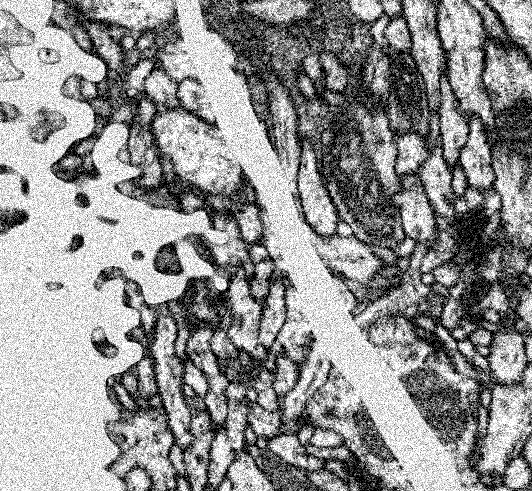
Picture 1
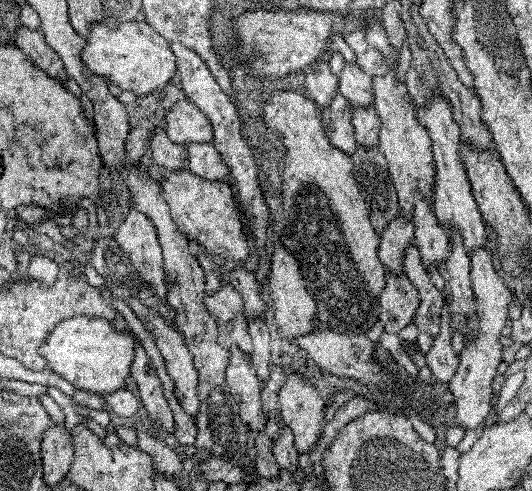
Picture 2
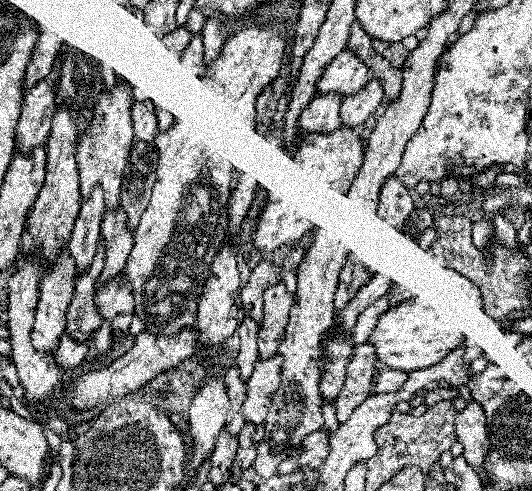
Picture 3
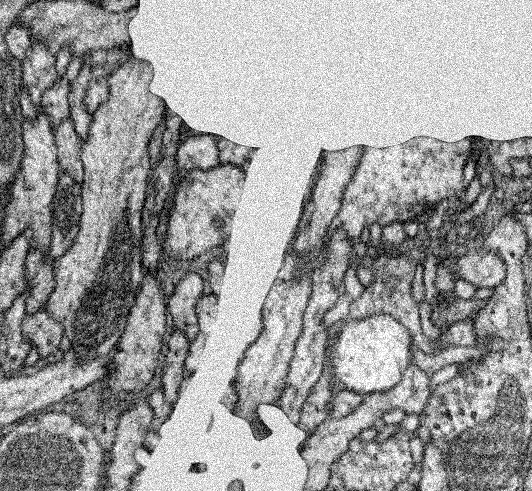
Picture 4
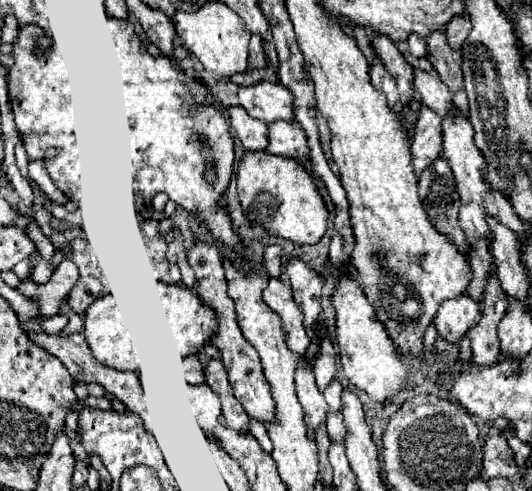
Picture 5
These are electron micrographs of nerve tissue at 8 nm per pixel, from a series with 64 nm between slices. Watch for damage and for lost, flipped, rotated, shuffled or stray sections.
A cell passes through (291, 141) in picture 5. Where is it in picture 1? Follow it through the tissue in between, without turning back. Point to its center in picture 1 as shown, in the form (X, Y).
(195, 97)

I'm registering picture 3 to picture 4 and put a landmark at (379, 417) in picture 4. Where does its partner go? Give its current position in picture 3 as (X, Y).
(422, 391)

